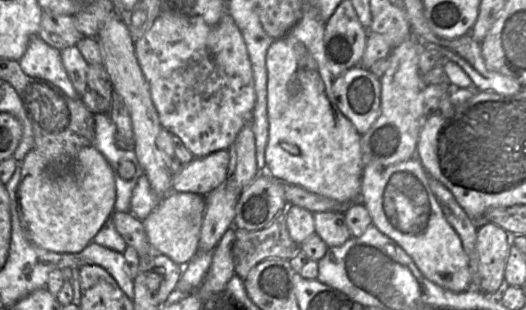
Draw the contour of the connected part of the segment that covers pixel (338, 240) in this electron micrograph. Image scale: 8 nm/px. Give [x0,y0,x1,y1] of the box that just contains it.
[313,211,352,247]

